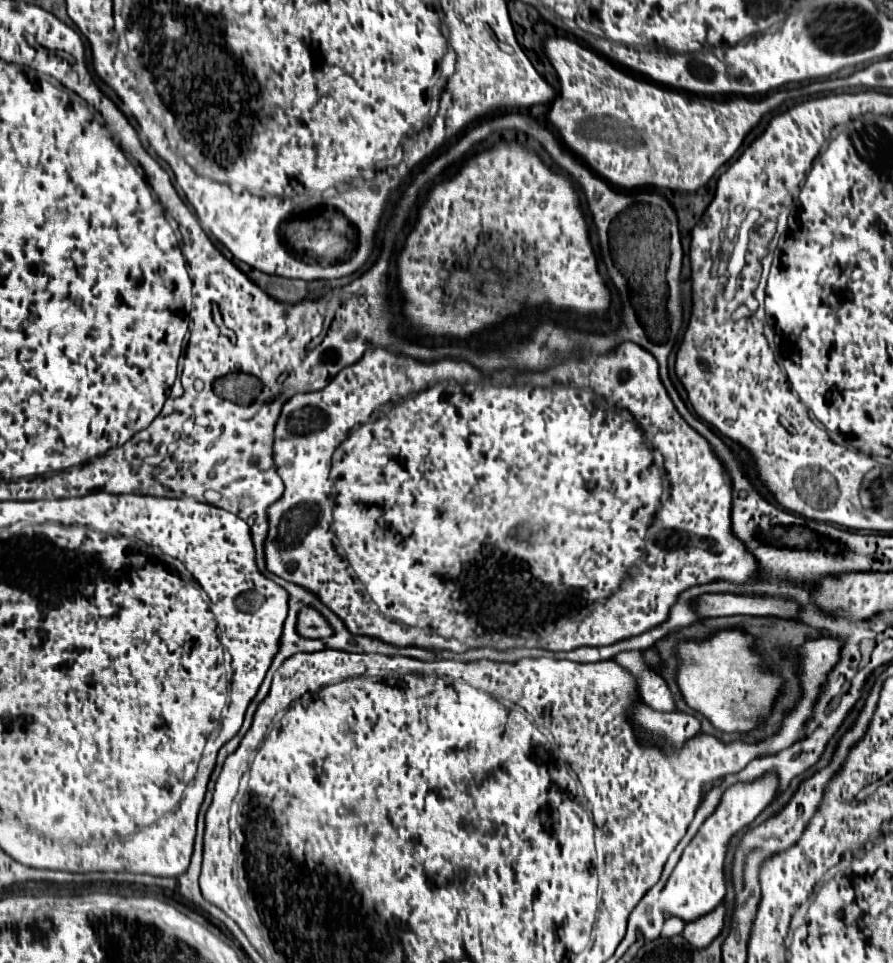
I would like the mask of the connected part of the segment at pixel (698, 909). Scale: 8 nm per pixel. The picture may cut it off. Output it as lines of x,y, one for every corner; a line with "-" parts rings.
769,770
763,776
759,776
753,782
737,782
729,786
723,792
723,798
715,812
701,824
695,838
689,842
689,846
683,850
681,860
677,862
673,874
669,876
659,906
665,916
677,916
683,922
701,918
703,914
709,914
709,910
715,910
723,896
725,896
725,878
723,878
723,860
727,852
729,838
739,832
743,826
751,824
759,812
773,800
777,792
777,770

